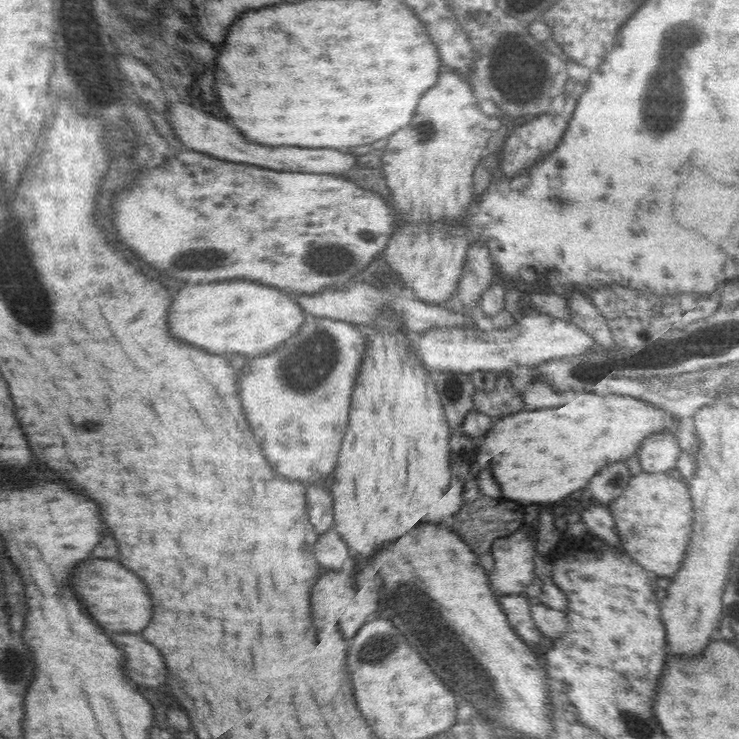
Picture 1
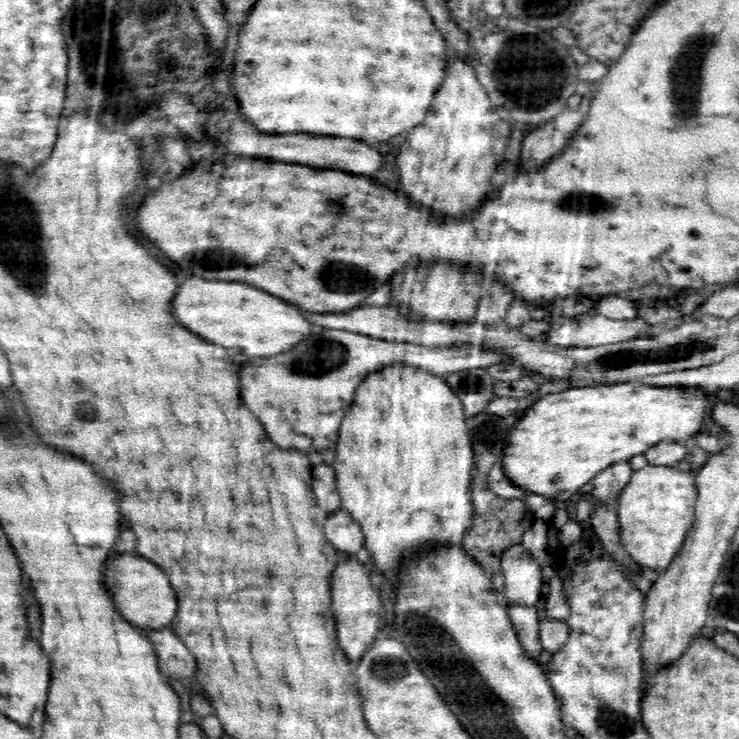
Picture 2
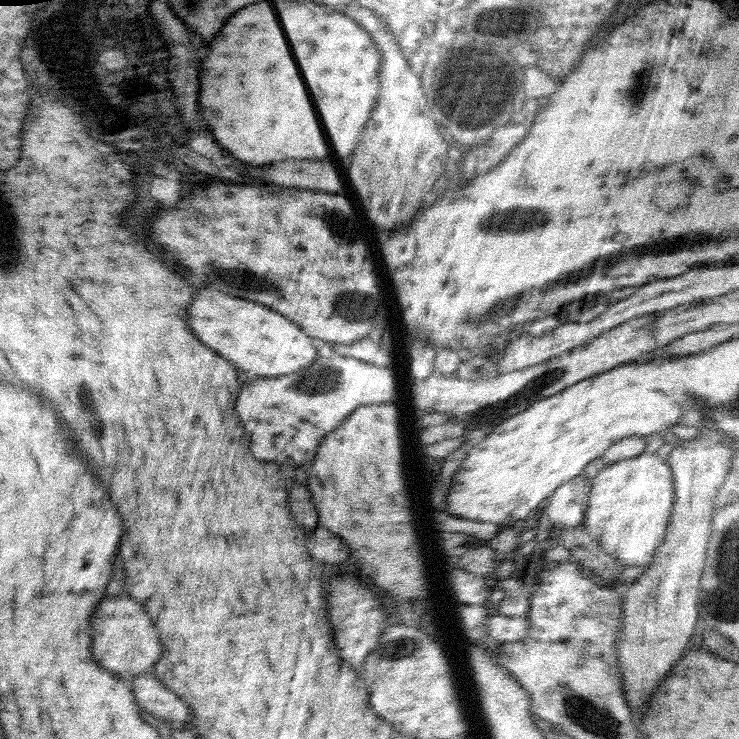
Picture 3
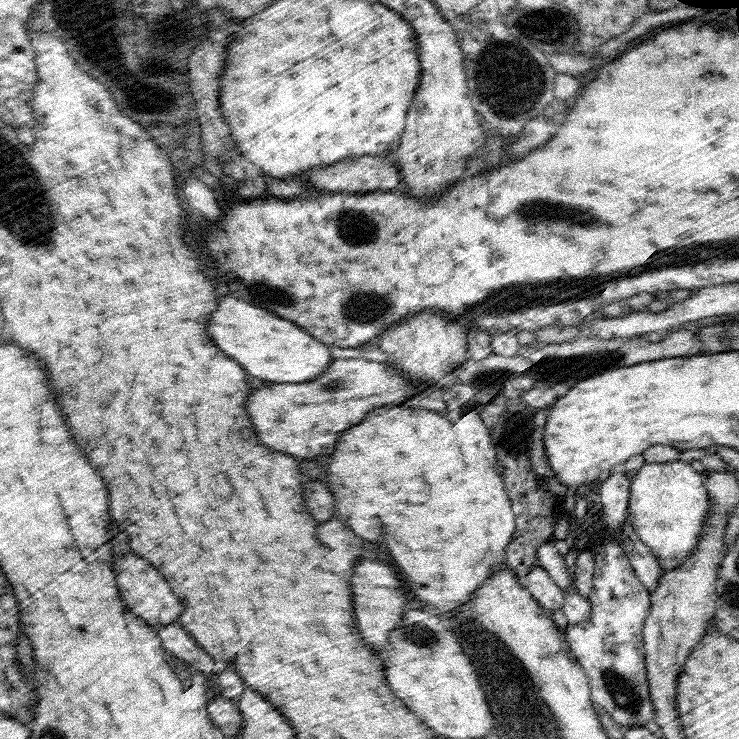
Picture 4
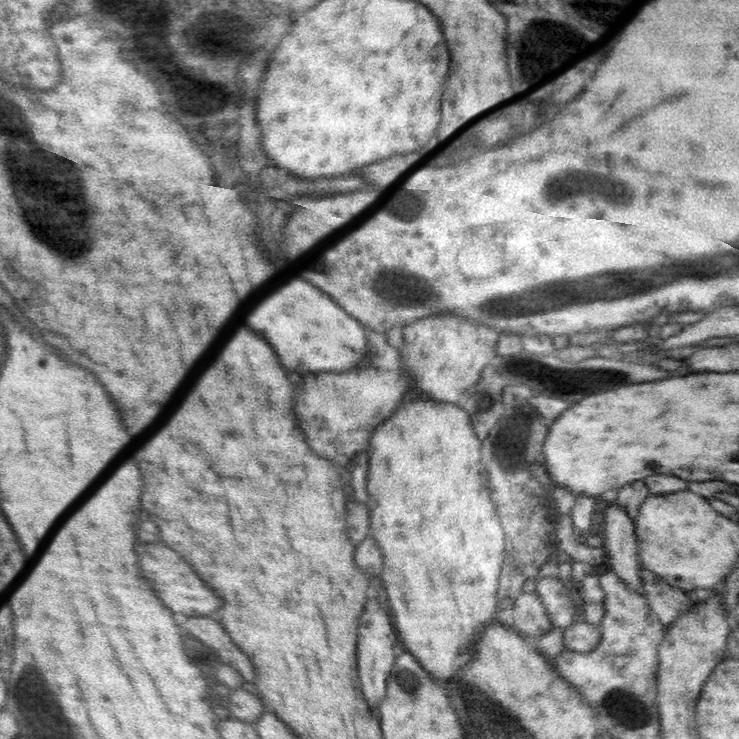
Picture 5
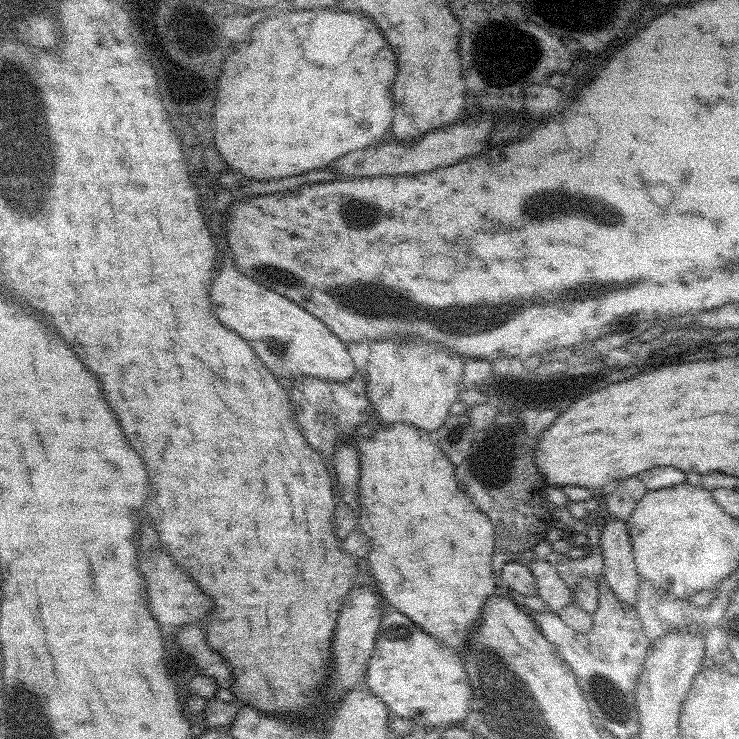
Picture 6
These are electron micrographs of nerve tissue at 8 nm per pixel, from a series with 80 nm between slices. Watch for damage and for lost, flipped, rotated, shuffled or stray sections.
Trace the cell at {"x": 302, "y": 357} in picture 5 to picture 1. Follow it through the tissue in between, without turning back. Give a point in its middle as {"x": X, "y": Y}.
{"x": 229, "y": 317}

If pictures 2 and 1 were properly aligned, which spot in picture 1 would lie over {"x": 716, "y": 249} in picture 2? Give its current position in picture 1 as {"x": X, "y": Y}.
{"x": 690, "y": 262}

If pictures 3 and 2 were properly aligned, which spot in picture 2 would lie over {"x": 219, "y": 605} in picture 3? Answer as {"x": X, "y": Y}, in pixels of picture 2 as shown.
{"x": 237, "y": 574}

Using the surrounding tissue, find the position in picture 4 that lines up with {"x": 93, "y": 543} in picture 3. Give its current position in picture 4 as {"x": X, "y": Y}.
{"x": 75, "y": 506}

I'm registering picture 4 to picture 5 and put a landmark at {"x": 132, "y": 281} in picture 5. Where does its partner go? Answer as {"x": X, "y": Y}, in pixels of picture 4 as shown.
{"x": 89, "y": 253}

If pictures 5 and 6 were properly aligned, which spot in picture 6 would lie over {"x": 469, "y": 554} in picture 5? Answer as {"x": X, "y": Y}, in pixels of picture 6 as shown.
{"x": 455, "y": 540}

